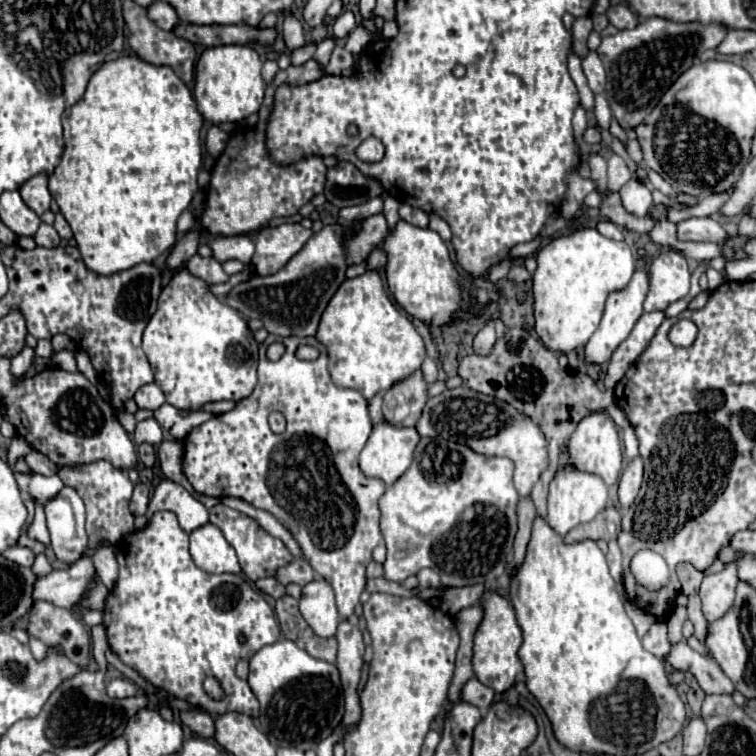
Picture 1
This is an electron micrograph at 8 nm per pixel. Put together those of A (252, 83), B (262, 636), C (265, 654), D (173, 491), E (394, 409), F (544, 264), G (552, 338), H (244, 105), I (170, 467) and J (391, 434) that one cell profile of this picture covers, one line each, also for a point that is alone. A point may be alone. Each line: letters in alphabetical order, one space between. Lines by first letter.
A H
B
C
D
E
F G
I
J

